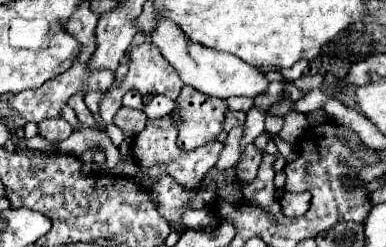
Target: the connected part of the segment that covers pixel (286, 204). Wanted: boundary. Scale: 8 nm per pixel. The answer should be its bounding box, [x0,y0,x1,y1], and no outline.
[280,192,310,216]

